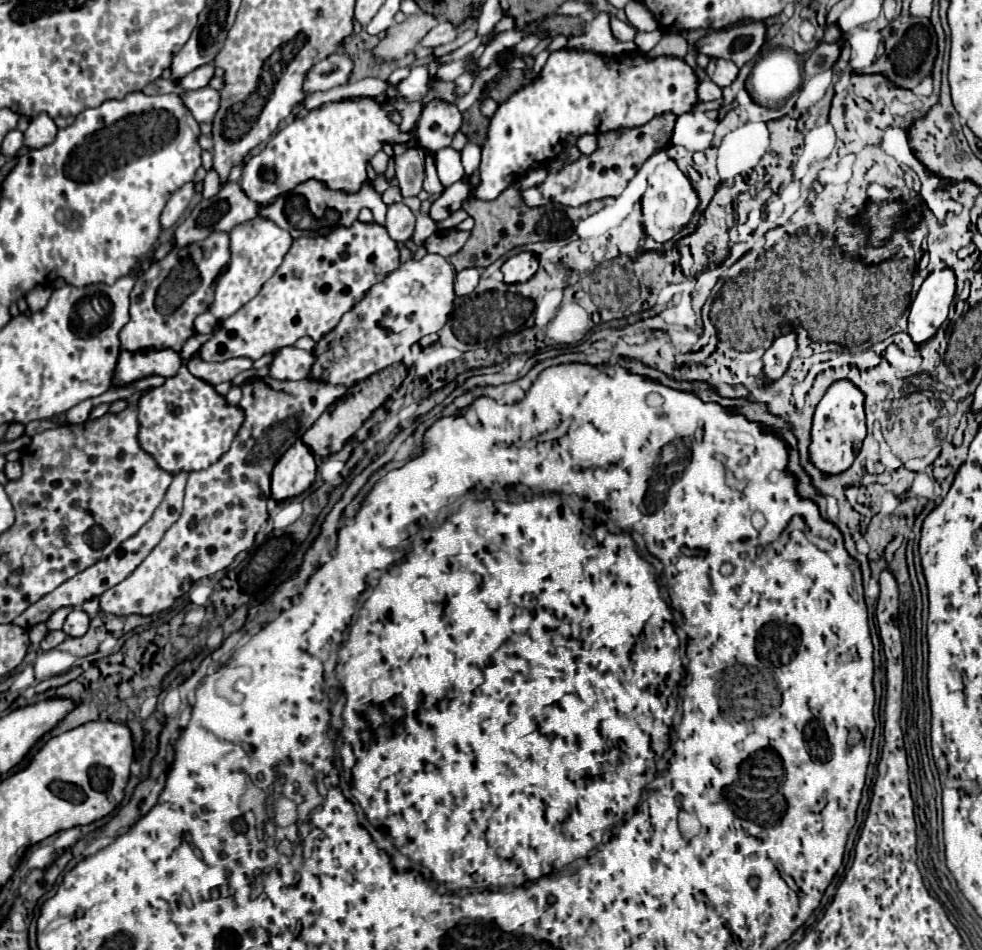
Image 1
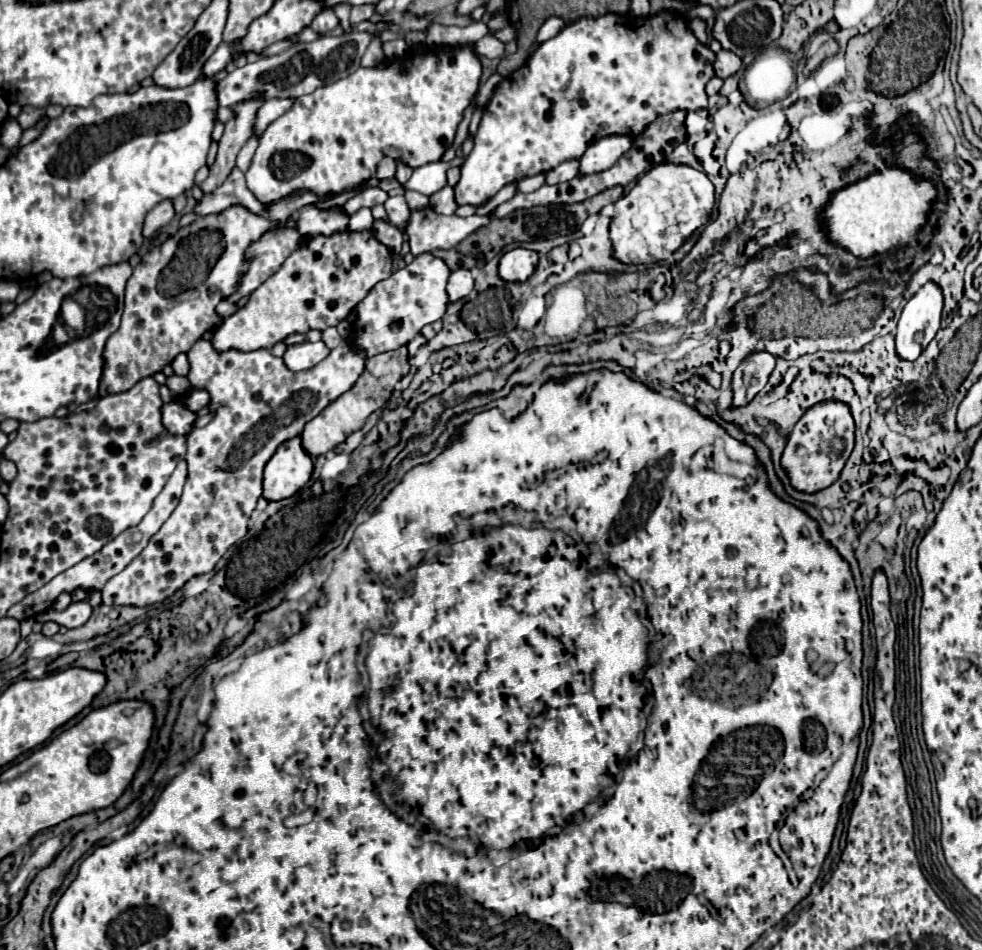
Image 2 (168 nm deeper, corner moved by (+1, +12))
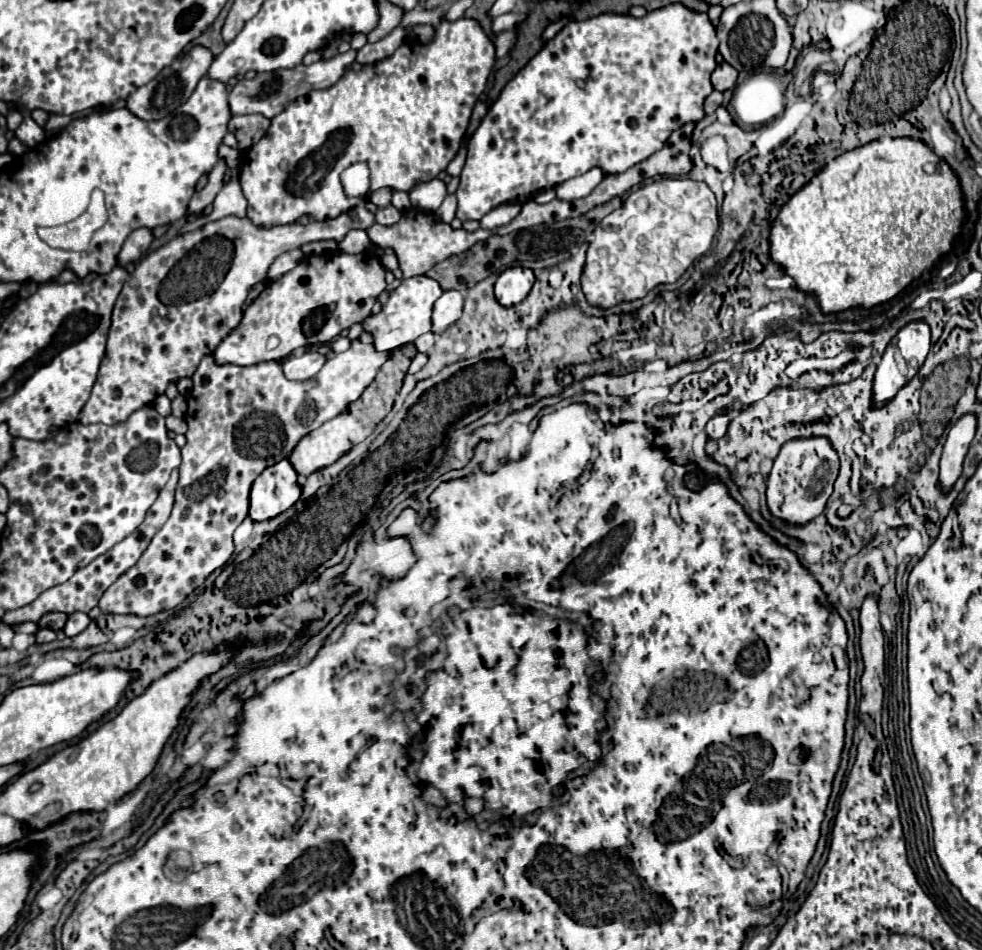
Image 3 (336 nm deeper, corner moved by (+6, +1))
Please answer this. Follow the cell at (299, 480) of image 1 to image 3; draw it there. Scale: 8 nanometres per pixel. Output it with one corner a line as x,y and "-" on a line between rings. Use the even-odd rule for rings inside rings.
287,459
267,467
253,483
249,495
249,519
265,521
287,511
301,495
297,473

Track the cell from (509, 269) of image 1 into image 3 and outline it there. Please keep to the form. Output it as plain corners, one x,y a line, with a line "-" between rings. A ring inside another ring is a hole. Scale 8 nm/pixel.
509,267
499,275
494,285
494,295
501,305
511,307
521,303
529,295
533,283
535,283
535,275
531,269

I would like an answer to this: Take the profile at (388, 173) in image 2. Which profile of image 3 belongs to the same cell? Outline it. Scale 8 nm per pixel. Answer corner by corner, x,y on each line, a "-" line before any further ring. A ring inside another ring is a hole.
377,189
373,193
369,193
369,201
377,207
389,207
391,205
391,191
389,189

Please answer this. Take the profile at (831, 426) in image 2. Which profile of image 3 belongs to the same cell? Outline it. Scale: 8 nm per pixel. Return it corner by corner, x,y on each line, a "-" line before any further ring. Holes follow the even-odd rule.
825,437
787,441
781,447
777,459
773,461
773,469
767,477
769,513
791,525
809,523
825,509
825,503
833,493
837,473
839,473
839,457

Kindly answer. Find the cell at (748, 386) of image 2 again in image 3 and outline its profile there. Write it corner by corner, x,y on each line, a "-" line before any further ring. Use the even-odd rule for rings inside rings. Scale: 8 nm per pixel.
717,415
713,417
707,425
705,425
705,433
709,439
721,439
727,433
727,425
729,425
729,415

